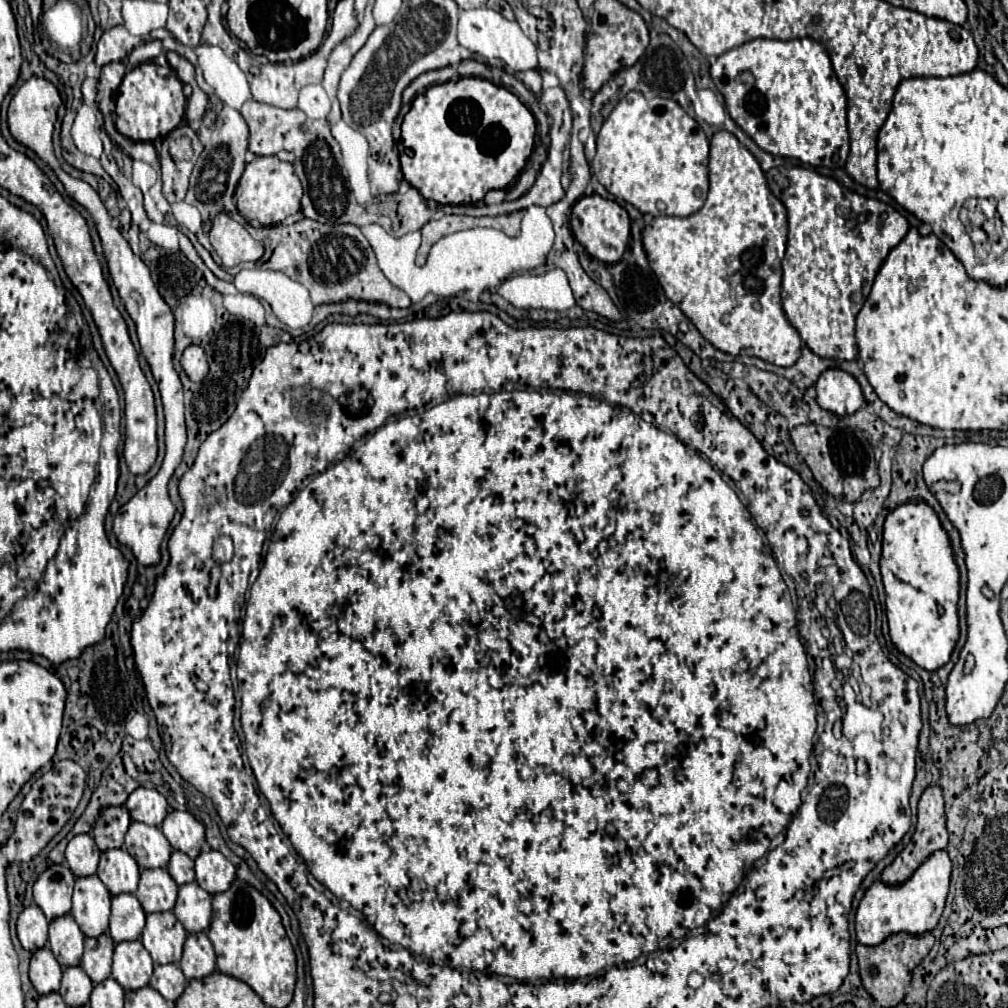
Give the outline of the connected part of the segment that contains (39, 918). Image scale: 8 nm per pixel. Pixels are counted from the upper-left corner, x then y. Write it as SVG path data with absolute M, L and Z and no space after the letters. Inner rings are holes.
M38 905L26 907L18 917L18 939L24 949L36 951L48 941L48 919Z

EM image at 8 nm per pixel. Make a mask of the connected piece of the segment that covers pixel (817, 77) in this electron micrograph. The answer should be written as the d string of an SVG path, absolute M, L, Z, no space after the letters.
M752 39L716 57L710 77L724 95L730 117L760 149L794 157L812 167L844 167L850 153L846 93L836 79L826 49L806 39Z

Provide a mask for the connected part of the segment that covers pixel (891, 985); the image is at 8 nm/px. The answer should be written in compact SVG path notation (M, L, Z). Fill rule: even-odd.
M930 931L922 935L910 935L910 933L898 933L890 935L890 939L884 939L878 943L878 947L866 947L858 945L856 955L860 963L860 977L866 987L866 991L882 1005L882 1007L896 1007L908 993L910 987L910 975L914 967L928 955L928 951L934 945L934 935Z

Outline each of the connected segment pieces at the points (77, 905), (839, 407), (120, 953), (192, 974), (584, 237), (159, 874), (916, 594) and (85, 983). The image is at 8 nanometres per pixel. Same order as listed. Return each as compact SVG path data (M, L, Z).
M96 875L76 879L70 913L86 937L98 937L108 931L110 891Z
M842 369L824 371L814 389L818 393L818 405L838 417L852 415L864 405L864 395L858 381Z
M126 941L118 943L114 949L114 965L112 977L126 989L140 989L148 985L152 975L152 957L142 947L142 941Z
M204 931L190 933L184 943L184 953L180 959L180 969L186 979L202 979L214 973L216 953Z
M584 195L582 199L578 199L572 207L572 217L570 217L570 227L572 233L576 237L576 241L598 261L612 265L616 263L626 247L628 247L628 239L630 239L630 219L624 207L620 207L616 201L610 199L602 199L600 195Z
M164 867L142 869L136 897L146 913L174 909L176 895L178 895L178 885L170 877L168 869Z
M902 503L886 515L884 531L882 531L882 559L880 559L882 581L886 589L886 617L890 625L892 643L910 657L916 665L936 671L950 661L950 653L958 641L958 583L960 571L954 561L954 551L950 545L950 537L944 531L936 511L926 503Z
M66 967L62 973L62 983L60 983L60 995L66 1001L68 1007L80 1007L86 1005L90 999L90 991L92 991L92 981L86 975L86 971L82 971L82 967Z

